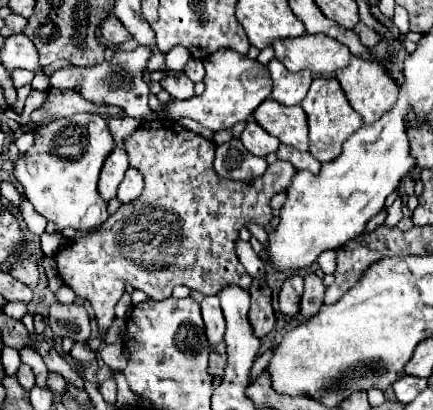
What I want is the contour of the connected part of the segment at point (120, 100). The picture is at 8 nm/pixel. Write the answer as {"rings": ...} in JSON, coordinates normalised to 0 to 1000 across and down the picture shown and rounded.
{"rings":[[[314,117],[309,127],[268,127],[254,151],[236,151],[236,156],[222,156],[212,166],[180,166],[180,161],[139,166],[120,180],[115,205],[120,205],[120,215],[171,220],[217,254],[277,259],[305,288],[351,293],[351,288],[365,288],[365,283],[342,259],[346,220],[342,220],[342,205],[328,190],[328,171],[337,166],[342,137],[346,137],[346,117]]]}

